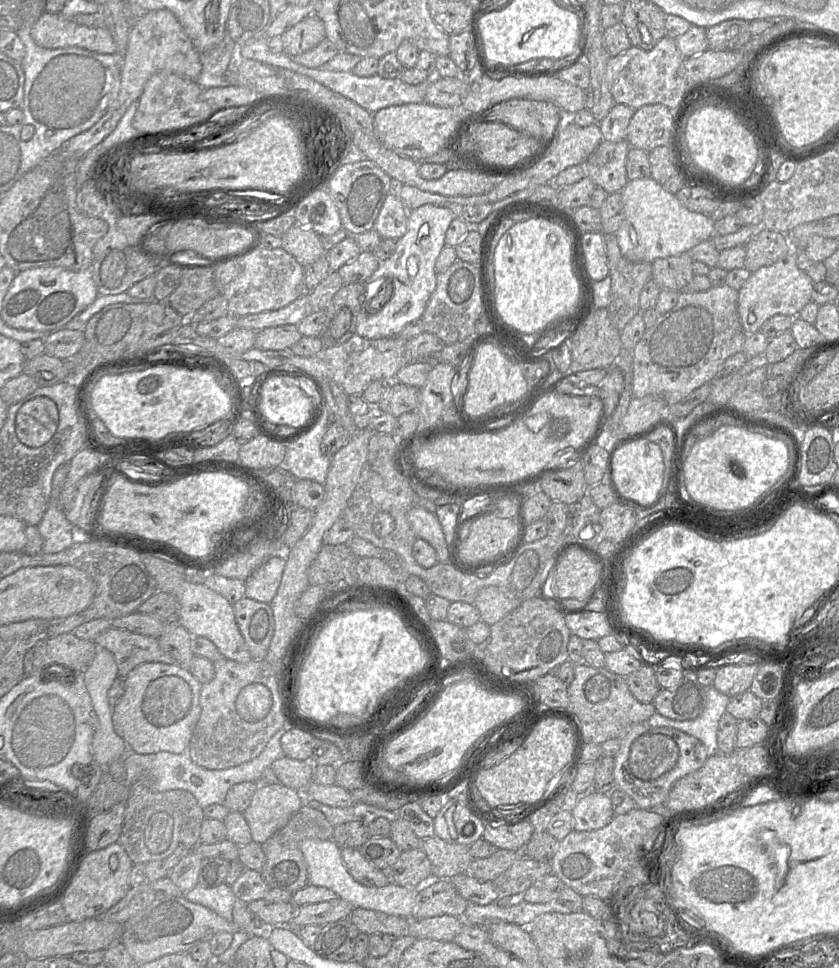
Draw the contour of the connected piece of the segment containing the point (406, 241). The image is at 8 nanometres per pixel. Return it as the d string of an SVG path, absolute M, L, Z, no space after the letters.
M425 204L408 211L407 232L397 240L393 254L380 263L365 282L365 299L358 316L356 334L366 339L398 336L409 323L421 319L436 288L436 260L455 214L448 208Z

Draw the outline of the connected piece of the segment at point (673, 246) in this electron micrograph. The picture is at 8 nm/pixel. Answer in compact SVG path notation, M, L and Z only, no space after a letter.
M651 176L629 180L620 193L623 202L623 221L615 234L622 255L632 262L652 263L657 258L679 255L714 236L715 221L710 215L689 210L675 194L666 190L662 183Z

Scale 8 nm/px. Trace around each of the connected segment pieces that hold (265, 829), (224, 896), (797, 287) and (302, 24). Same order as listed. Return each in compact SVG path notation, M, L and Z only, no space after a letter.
M281 783L259 785L250 805L243 812L252 840L264 843L288 823L305 801L301 791Z
M222 883L216 887L207 888L198 884L184 896L190 902L202 905L226 920L233 921L233 907L237 898L231 886Z
M796 250L783 259L759 268L738 290L738 313L746 334L760 331L762 325L775 315L798 317L801 310L812 301L813 281L796 264Z
M312 14L289 28L280 37L283 53L293 58L317 46L326 37L325 26L317 14Z

